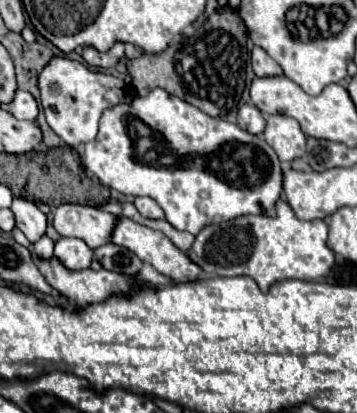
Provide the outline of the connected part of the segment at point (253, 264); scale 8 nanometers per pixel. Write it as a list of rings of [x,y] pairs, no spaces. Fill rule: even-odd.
[[[285,199],[277,203],[277,217],[243,215],[233,221],[203,227],[187,251],[187,257],[209,277],[247,275],[259,283],[263,293],[267,293],[273,283],[285,279],[321,281],[335,263],[335,255],[327,247],[325,221],[299,221]]]

